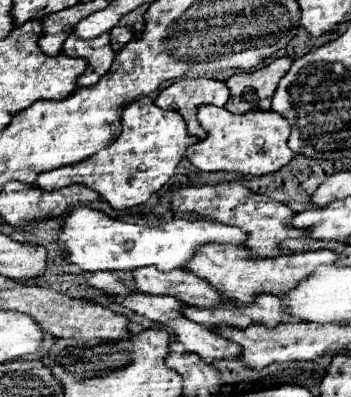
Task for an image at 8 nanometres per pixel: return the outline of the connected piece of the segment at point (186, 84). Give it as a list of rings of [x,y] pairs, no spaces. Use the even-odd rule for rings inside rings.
[[[180,79],[164,89],[154,101],[162,109],[178,111],[188,125],[190,135],[206,139],[204,127],[196,119],[196,111],[200,105],[216,105],[224,107],[230,97],[226,83],[216,79]]]

